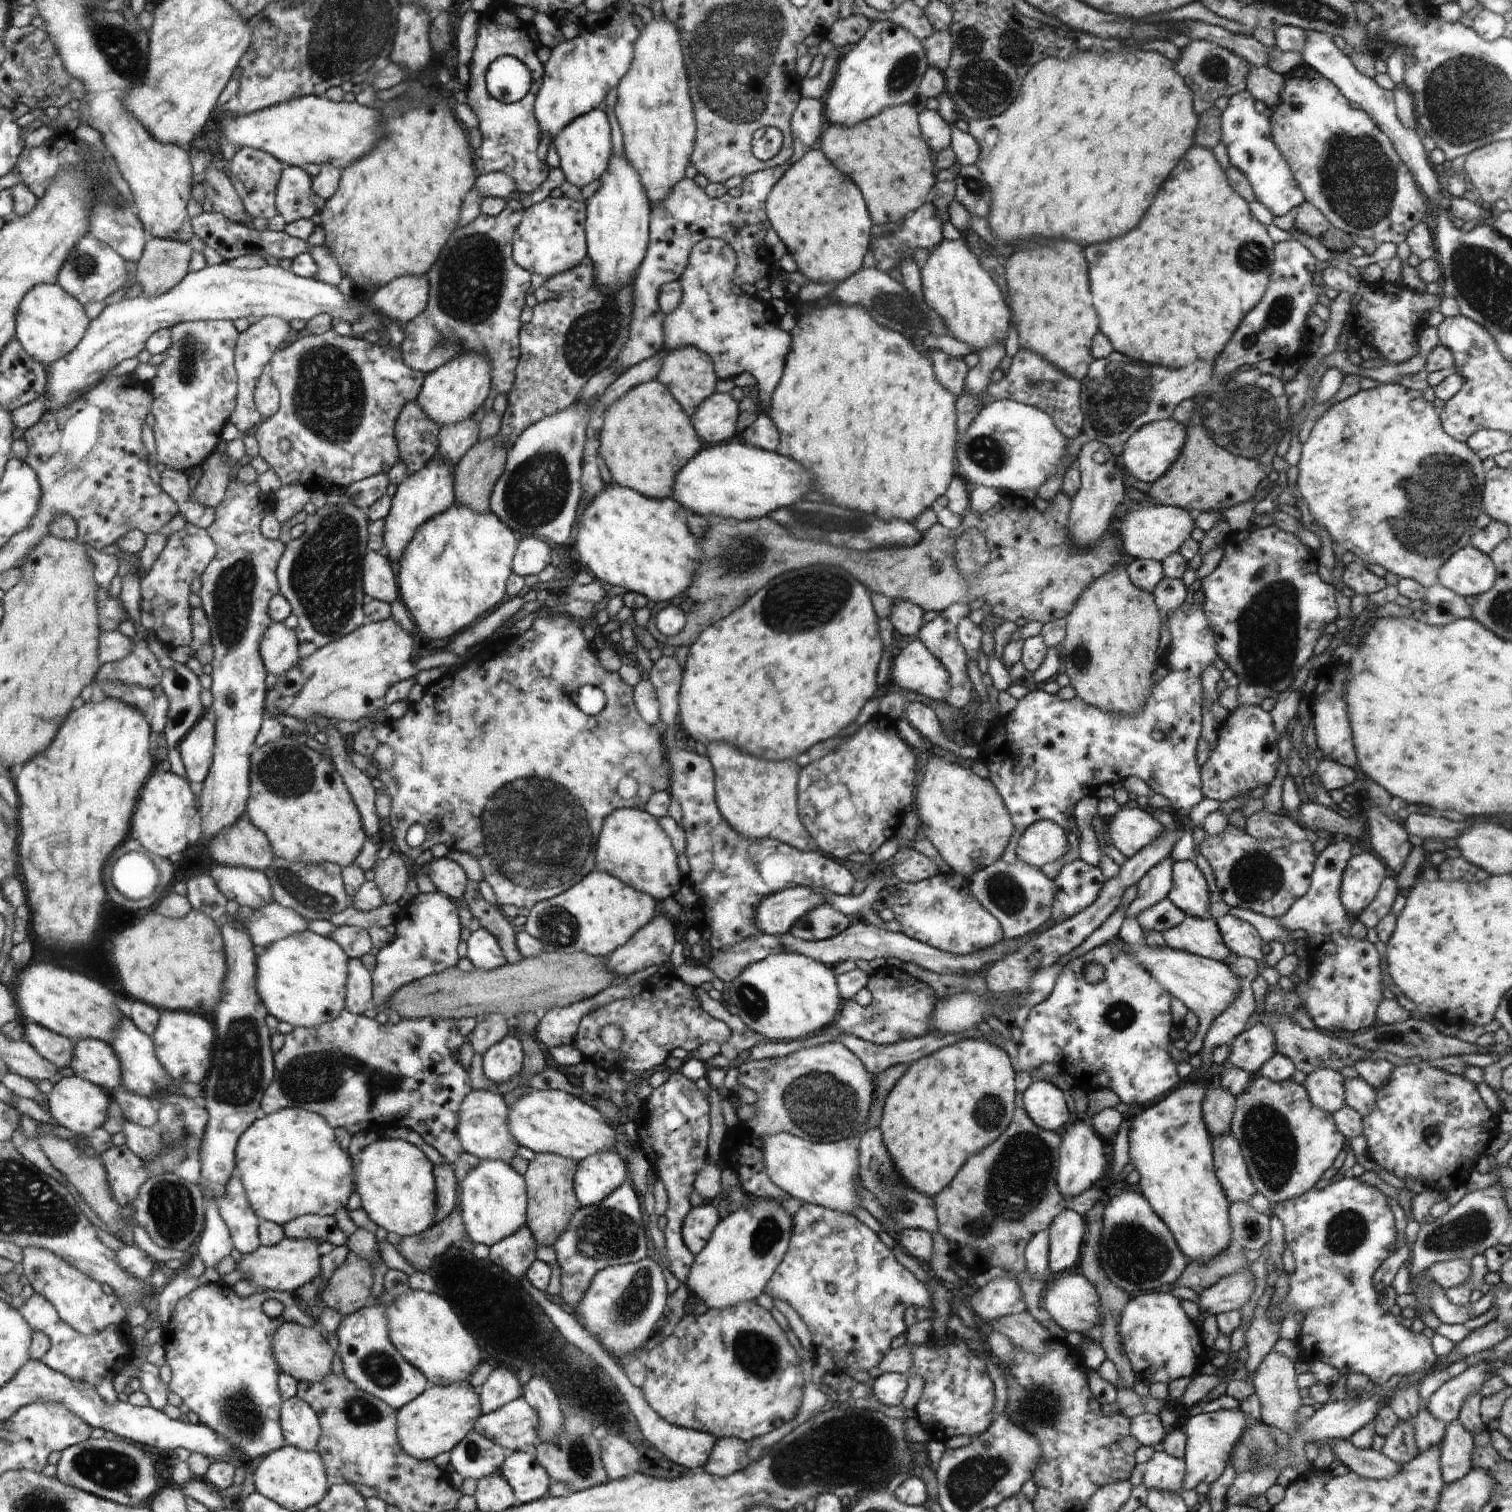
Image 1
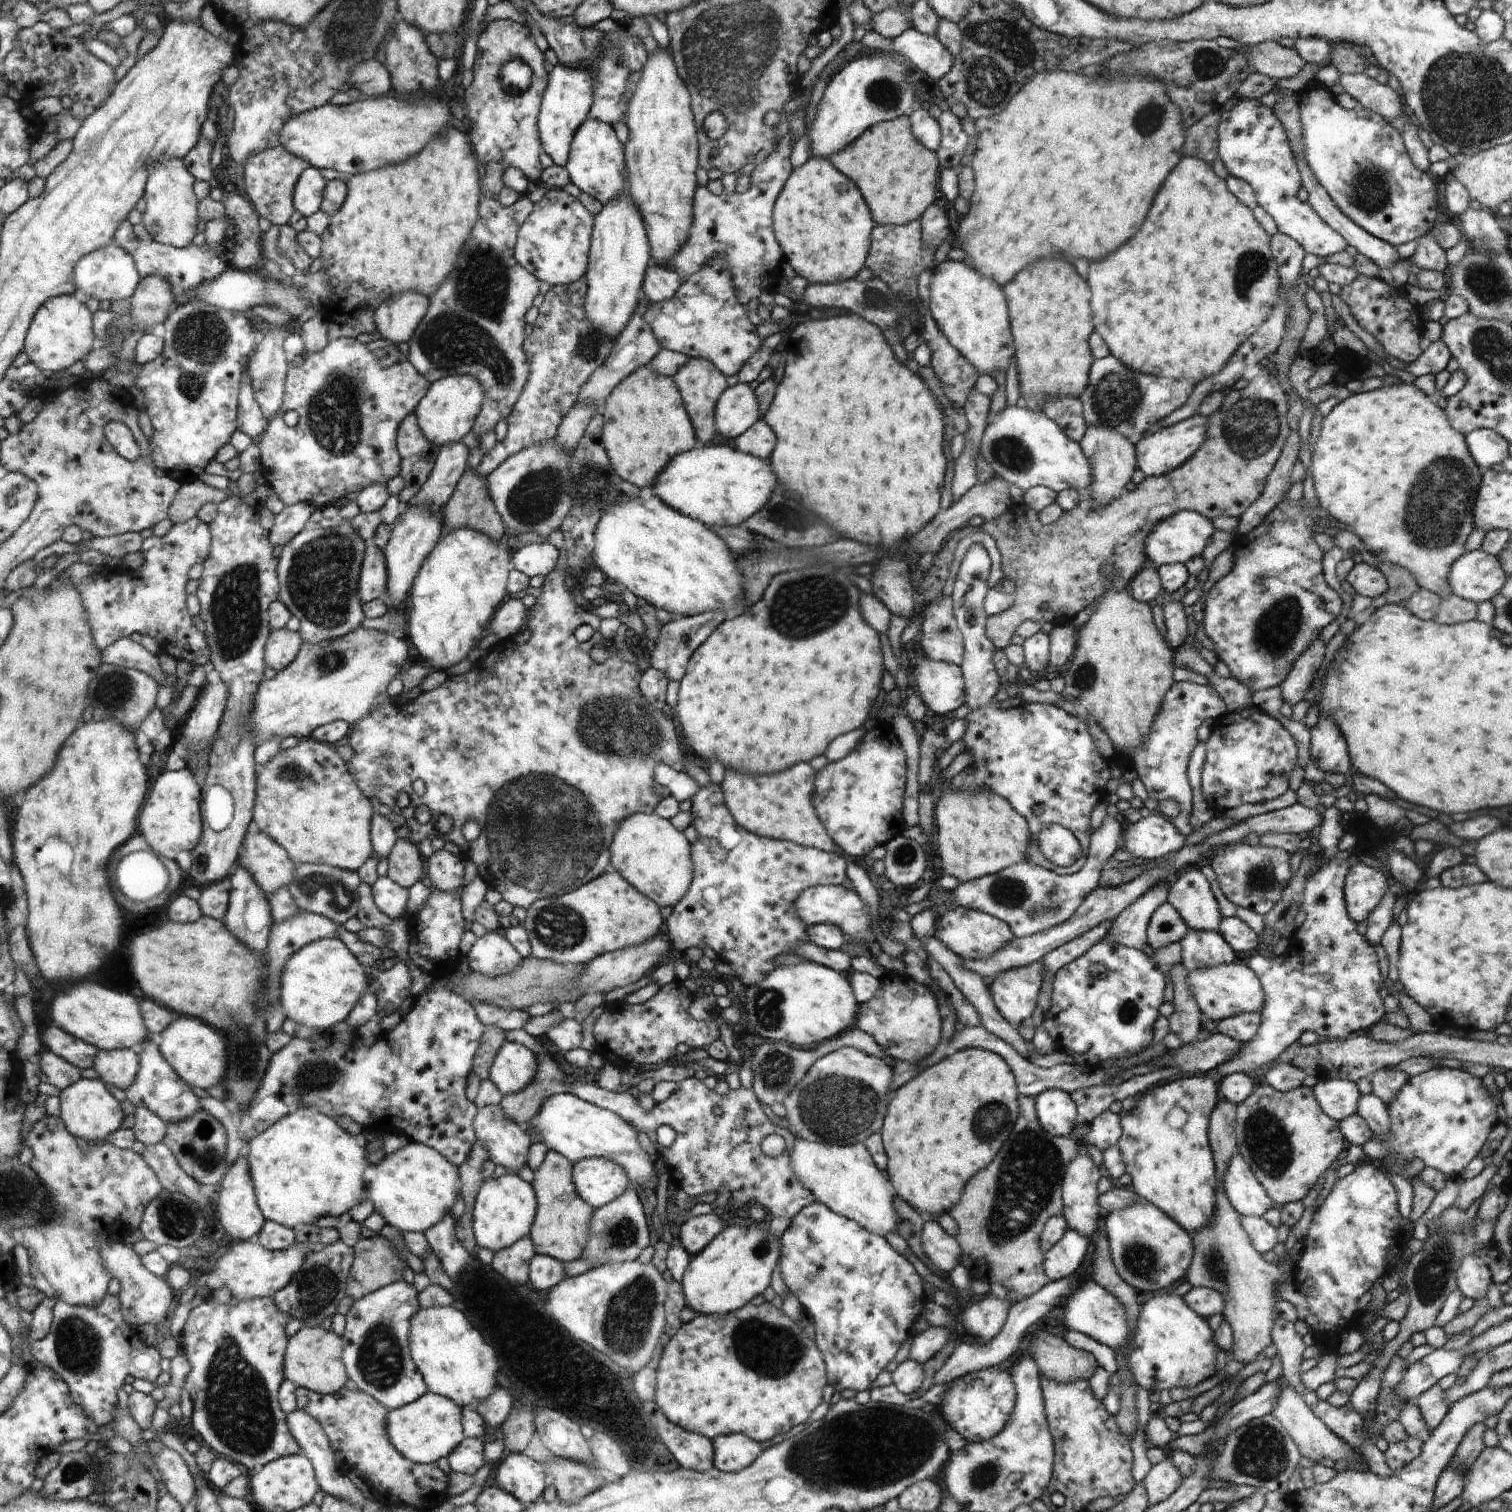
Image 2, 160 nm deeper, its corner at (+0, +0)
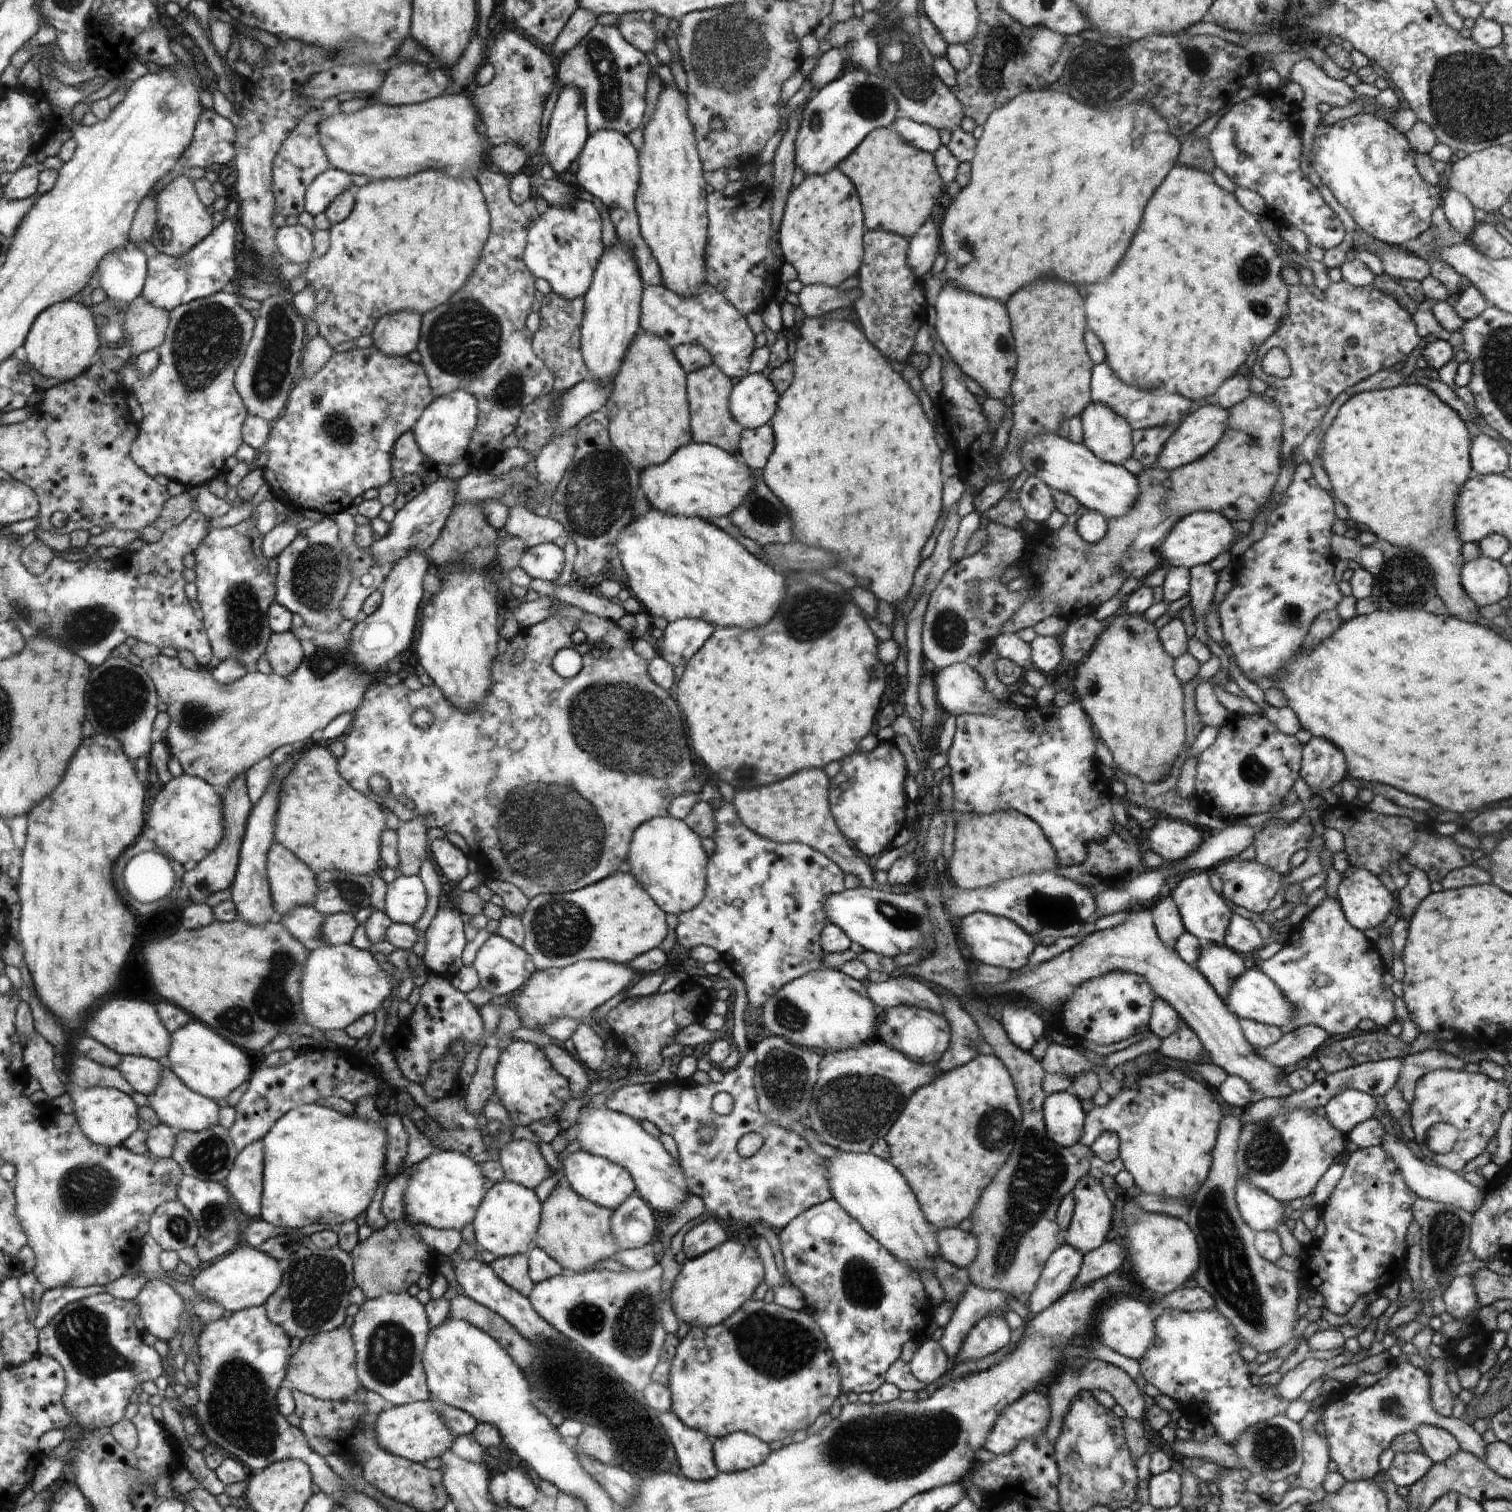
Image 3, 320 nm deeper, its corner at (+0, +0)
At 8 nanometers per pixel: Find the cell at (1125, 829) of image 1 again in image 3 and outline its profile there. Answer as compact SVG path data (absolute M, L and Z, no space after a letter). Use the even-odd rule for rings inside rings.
M1181 821L1154 824L1148 834L1140 836L1148 838L1151 850L1160 854L1166 863L1187 859L1203 842L1196 826Z

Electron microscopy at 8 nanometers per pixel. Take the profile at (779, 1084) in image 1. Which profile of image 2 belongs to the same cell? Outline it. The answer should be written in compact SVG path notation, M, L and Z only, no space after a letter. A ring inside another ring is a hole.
M842 1047L820 1057L783 1102L787 1110L786 1119L792 1124L790 1132L794 1134L796 1131L799 1137L808 1142L848 1146L863 1143L874 1132L880 1133L882 1122L886 1118L887 1106L894 1098L894 1092L891 1092L894 1078L892 1065L891 1059L881 1059L850 1047Z

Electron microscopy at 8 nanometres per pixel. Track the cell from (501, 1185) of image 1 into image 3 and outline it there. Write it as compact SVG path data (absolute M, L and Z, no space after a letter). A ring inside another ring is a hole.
M506 1179L494 1183L472 1223L480 1250L491 1252L495 1257L526 1254L538 1236L542 1206L536 1193L524 1185Z

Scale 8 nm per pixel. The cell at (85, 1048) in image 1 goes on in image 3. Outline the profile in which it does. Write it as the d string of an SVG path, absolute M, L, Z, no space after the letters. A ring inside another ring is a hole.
M123 1055L116 1068L136 1092L146 1096L152 1095L159 1088L165 1070L159 1060L138 1055Z

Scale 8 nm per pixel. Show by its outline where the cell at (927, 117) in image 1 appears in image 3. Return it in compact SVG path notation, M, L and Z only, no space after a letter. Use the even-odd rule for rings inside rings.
M898 117L891 127L914 148L934 154L942 145L939 132L927 124L917 123L906 117Z

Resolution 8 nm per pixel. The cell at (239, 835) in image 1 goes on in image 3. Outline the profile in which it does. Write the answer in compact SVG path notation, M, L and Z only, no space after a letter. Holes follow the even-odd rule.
M274 842L268 854L271 897L277 917L290 915L299 907L312 906L320 886L312 868L283 844Z

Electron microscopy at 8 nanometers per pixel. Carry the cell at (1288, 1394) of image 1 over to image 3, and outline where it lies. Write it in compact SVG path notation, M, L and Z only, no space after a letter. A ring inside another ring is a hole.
M1303 1430L1303 1463L1295 1482L1307 1489L1322 1487L1328 1474L1329 1446L1318 1433Z

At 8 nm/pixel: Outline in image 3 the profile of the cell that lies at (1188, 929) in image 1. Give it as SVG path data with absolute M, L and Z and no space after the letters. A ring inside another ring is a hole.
M1203 943L1196 968L1212 985L1212 988L1225 1002L1235 980L1247 969L1236 951L1224 948L1224 944Z

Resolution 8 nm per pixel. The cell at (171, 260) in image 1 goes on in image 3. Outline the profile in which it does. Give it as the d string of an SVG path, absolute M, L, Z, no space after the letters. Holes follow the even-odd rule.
M141 294L129 302L128 310L121 316L124 332L128 334L126 347L132 356L158 349L166 338L169 312L155 307Z

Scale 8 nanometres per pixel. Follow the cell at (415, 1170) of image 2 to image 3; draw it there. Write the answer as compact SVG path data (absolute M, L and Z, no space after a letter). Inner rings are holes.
M436 1150L414 1165L408 1188L404 1194L406 1219L434 1228L462 1230L472 1224L486 1196L486 1176L481 1164L458 1151Z

